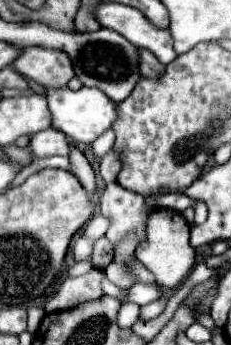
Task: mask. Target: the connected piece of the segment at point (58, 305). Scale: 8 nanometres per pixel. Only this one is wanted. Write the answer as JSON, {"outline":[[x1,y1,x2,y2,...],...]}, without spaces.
{"outline":[[93,269,87,275,81,277,69,277,61,283,59,291,45,303,45,311,65,311,71,309,77,299,97,299,101,297,101,279,103,279,101,269]]}

